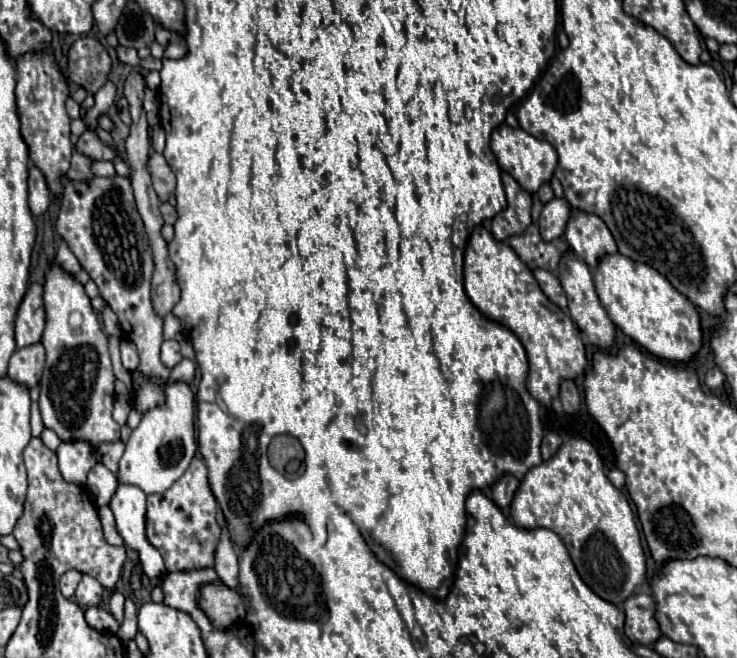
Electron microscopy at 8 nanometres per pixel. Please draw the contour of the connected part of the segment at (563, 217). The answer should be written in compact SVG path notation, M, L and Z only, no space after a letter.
M552 199L544 205L540 215L540 235L546 243L558 239L564 233L566 221L570 217L570 205L566 199Z

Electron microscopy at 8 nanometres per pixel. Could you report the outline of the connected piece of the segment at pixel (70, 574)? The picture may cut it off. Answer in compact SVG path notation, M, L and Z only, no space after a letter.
M76 569L66 571L66 573L62 575L62 579L60 579L60 591L62 591L62 595L64 595L64 597L72 597L80 579L82 579L82 573L80 573L80 571L76 571Z

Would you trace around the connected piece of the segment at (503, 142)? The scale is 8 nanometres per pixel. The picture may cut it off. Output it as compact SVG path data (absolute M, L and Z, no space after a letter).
M502 123L500 127L496 127L492 131L490 149L496 155L500 169L510 173L522 185L522 189L526 189L528 193L536 193L538 187L544 181L548 181L556 169L556 151L548 141L540 141L540 139L532 137L530 133L526 133L522 129L514 129L506 123Z

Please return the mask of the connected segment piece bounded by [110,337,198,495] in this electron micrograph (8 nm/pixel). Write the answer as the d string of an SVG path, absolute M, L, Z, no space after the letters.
M110 337L110 355L112 355L112 365L114 365L114 375L120 379L130 391L140 391L140 385L144 381L156 383L162 393L164 393L164 403L148 409L142 415L142 421L138 427L132 431L126 451L120 459L120 469L118 469L118 481L138 485L144 493L164 493L180 475L188 469L190 461L196 455L198 443L196 443L196 429L194 429L194 391L188 383L184 381L170 381L170 379L160 379L160 377L148 377L140 371L128 371L120 363L120 341L118 337Z

